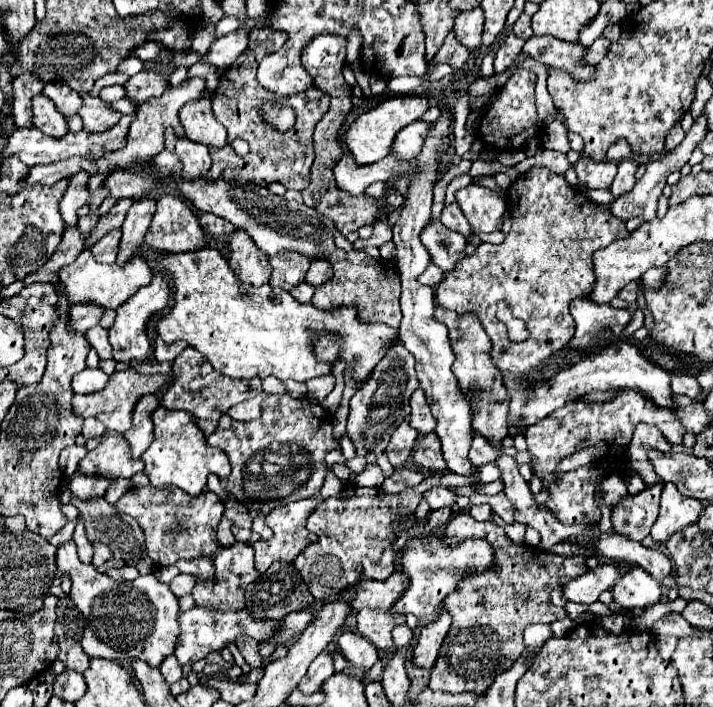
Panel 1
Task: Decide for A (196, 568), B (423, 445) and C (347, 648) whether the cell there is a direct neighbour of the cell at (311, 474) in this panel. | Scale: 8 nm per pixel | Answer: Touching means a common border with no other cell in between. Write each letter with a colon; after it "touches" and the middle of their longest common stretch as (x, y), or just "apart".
A: apart
B: apart
C: apart

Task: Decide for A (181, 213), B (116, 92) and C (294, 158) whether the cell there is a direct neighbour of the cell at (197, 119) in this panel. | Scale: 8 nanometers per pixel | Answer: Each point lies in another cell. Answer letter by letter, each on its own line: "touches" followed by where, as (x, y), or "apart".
A: apart
B: apart
C: touches (219, 123)

